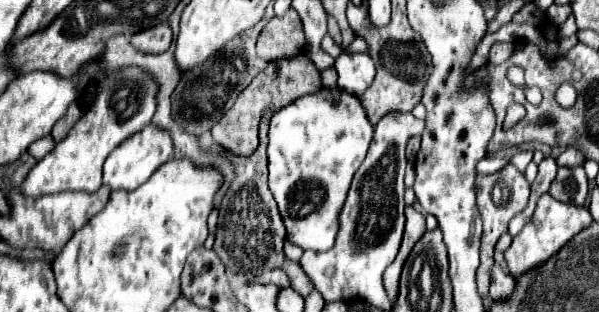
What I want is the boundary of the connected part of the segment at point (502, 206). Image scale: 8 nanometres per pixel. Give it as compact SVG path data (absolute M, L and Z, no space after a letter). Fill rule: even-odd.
M508 164L502 172L490 174L490 176L478 176L476 178L476 196L478 196L478 210L484 220L484 234L482 234L482 246L480 246L480 268L478 268L478 292L480 296L488 294L490 284L490 266L494 262L494 246L498 238L508 230L508 222L514 214L524 210L530 196L530 184L526 182L524 174L520 174L512 164Z

